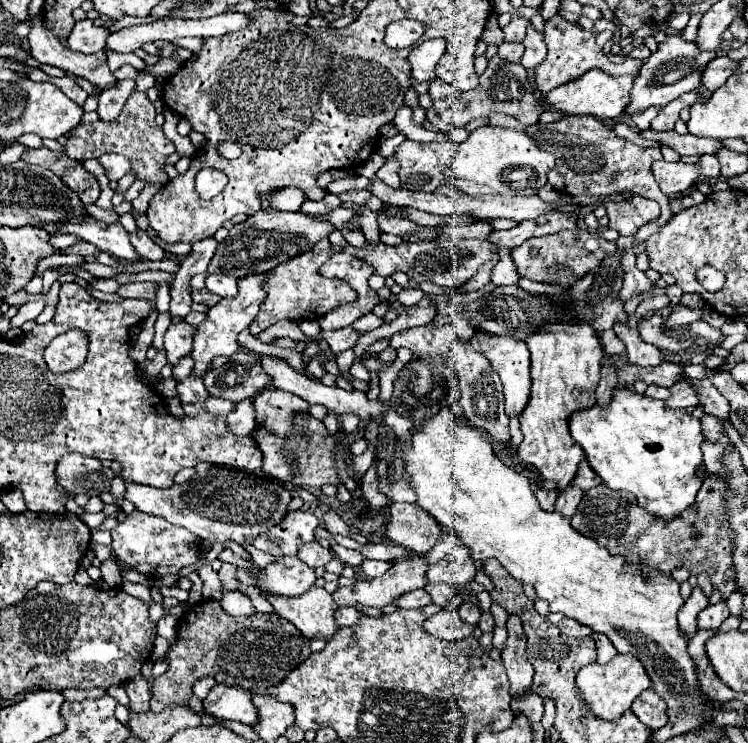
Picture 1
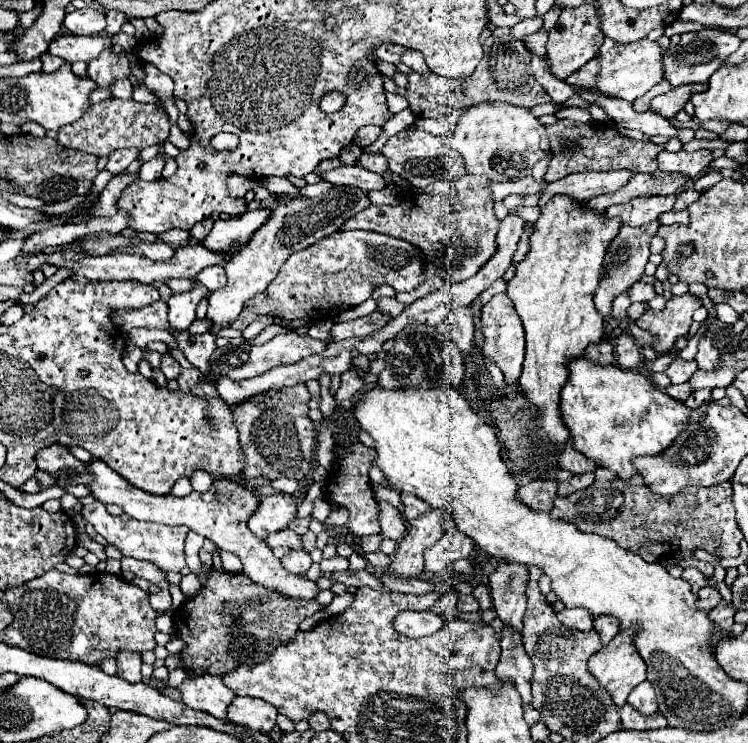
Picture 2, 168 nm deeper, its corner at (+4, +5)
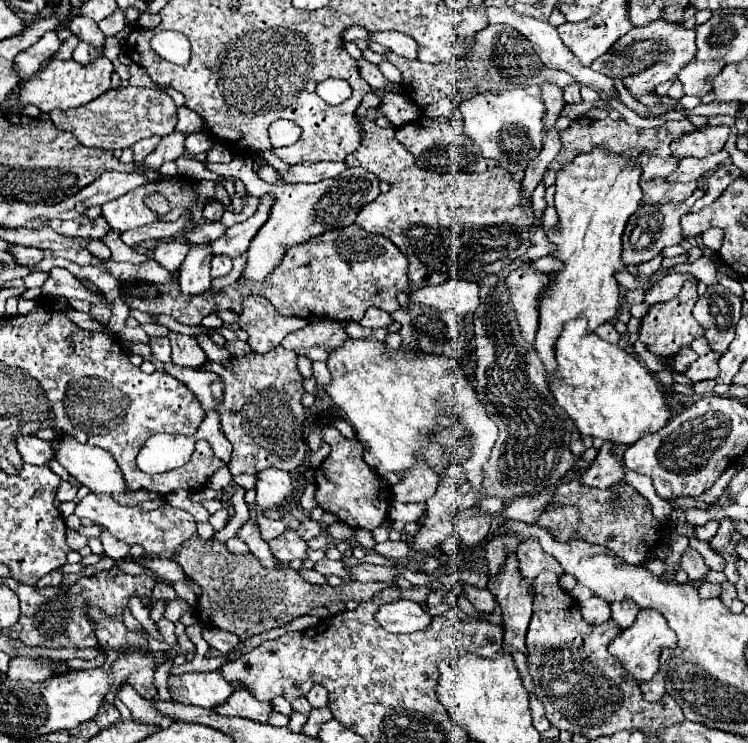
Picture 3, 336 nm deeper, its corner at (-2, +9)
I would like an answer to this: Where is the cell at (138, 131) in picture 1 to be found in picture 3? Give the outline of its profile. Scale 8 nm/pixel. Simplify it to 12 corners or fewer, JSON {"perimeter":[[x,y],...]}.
{"perimeter":[[110,89],[50,113],[84,147],[126,149],[178,123],[162,89]]}

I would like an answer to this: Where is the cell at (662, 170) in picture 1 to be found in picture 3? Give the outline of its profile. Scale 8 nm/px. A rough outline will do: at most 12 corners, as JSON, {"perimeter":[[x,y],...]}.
{"perimeter":[[706,127],[672,141],[678,159],[722,151],[728,127]]}

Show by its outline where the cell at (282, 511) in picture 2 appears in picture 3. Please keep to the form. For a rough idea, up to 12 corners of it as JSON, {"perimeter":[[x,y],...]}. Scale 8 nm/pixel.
{"perimeter":[[258,473],[256,507],[280,509],[292,497],[290,473]]}

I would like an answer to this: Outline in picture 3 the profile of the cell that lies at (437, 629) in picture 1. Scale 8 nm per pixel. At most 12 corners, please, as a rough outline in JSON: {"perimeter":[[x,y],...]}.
{"perimeter":[[418,603],[384,605],[376,617],[388,633],[416,633],[432,623]]}

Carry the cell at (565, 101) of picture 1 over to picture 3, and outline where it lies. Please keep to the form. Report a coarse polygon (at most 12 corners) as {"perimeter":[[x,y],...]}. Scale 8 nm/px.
{"perimeter":[[634,27],[592,63],[632,95],[670,81],[696,53],[694,31]]}

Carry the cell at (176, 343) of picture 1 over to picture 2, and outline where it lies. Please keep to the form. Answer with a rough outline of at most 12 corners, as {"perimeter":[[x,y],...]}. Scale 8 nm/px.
{"perimeter":[[198,281],[168,299],[170,327],[188,329],[208,289]]}

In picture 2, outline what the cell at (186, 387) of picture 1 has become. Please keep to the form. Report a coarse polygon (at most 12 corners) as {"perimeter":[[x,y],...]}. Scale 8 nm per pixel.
{"perimeter":[[170,353],[160,359],[166,379],[178,379],[182,367]]}

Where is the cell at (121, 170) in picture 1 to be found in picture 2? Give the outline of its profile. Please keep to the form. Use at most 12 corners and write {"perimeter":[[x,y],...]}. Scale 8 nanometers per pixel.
{"perimeter":[[116,149],[106,169],[118,175],[138,157],[140,149]]}

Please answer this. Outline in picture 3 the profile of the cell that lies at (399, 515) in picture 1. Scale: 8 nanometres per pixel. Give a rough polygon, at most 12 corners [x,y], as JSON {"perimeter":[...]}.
{"perimeter":[[418,461],[394,487],[396,501],[426,503],[438,475]]}

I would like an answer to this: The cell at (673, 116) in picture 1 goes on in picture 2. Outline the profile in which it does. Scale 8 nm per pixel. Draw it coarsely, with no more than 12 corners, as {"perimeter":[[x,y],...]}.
{"perimeter":[[682,85],[652,99],[650,109],[672,119],[696,85]]}

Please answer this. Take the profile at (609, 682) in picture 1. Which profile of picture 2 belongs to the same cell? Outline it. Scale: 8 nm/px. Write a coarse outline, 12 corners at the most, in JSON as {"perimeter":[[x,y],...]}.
{"perimeter":[[636,629],[620,631],[588,661],[622,707],[646,679]]}

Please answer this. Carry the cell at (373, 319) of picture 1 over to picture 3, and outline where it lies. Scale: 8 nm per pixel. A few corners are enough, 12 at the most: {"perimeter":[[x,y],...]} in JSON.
{"perimeter":[[470,281],[422,287],[410,301],[460,317],[480,305]]}

